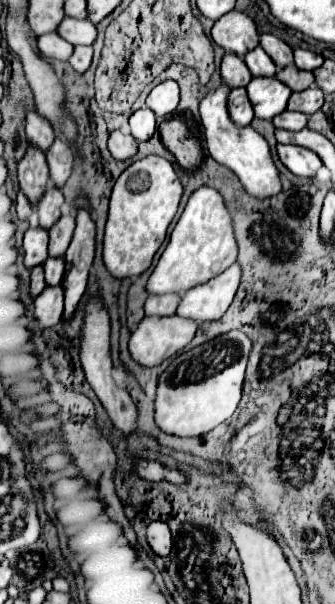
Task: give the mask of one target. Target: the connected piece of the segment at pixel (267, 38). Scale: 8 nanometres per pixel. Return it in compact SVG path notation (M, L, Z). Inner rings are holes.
M261 34L259 36L259 46L271 56L277 70L281 70L281 68L285 68L287 64L293 62L293 50L273 34Z

